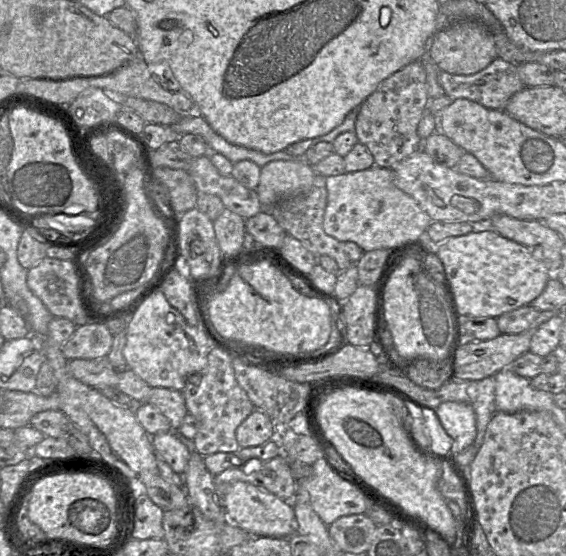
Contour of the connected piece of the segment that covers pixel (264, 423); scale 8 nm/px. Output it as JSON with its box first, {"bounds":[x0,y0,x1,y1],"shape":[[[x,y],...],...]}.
{"bounds":[236,408,274,448],"shape":[[[255,408],[237,427],[236,440],[240,448],[258,446],[269,441],[273,433],[274,426],[270,417]]]}

